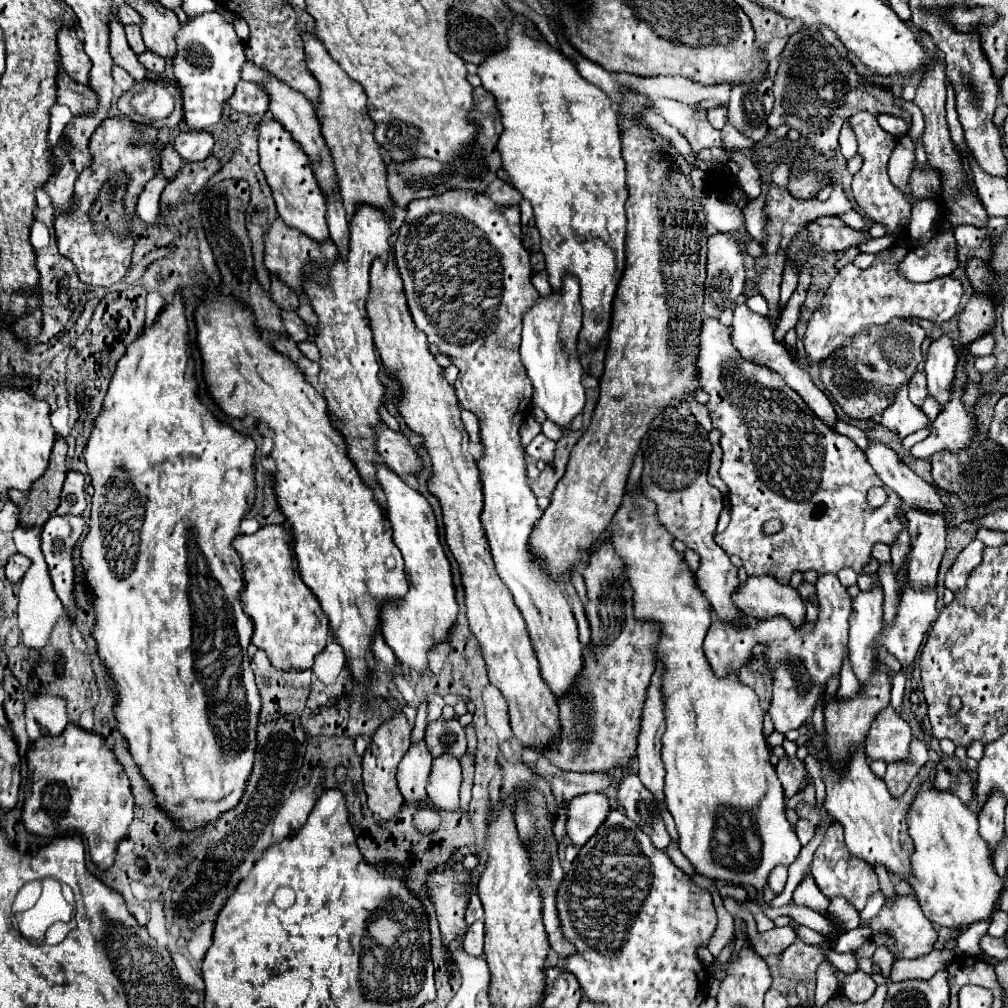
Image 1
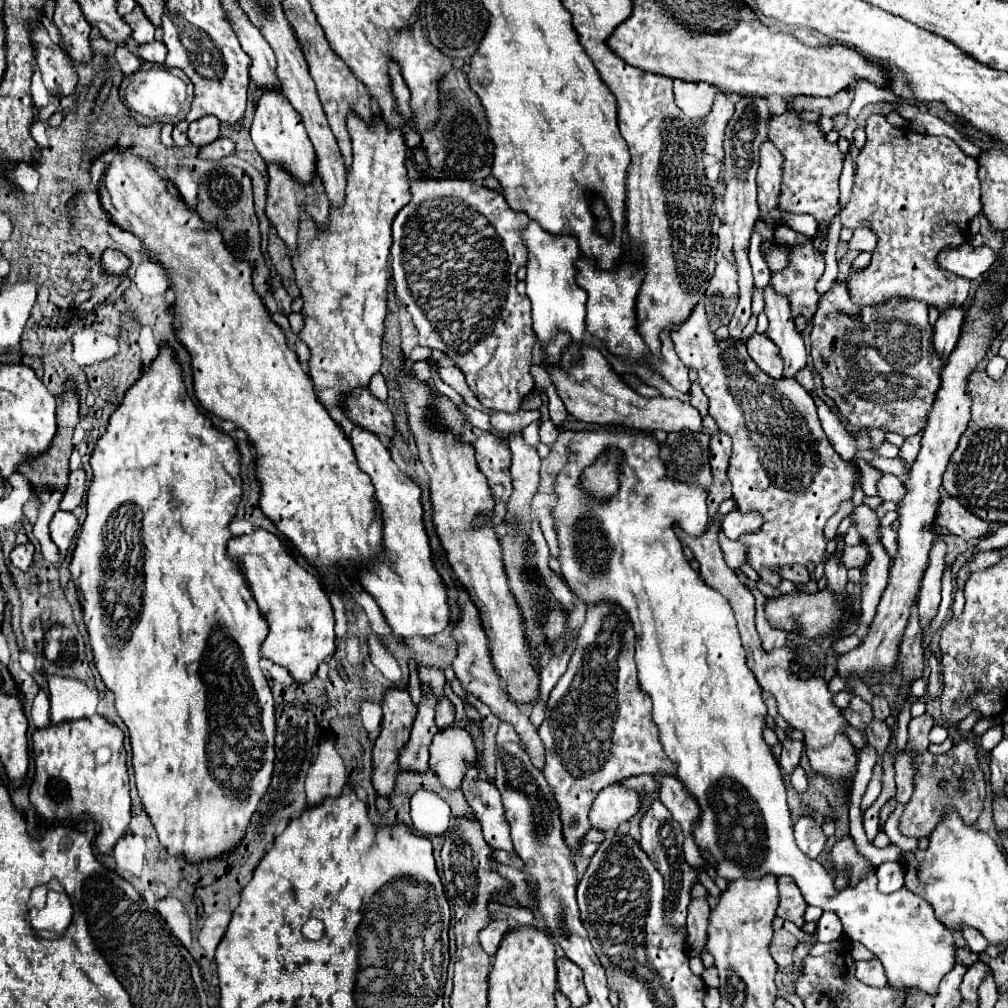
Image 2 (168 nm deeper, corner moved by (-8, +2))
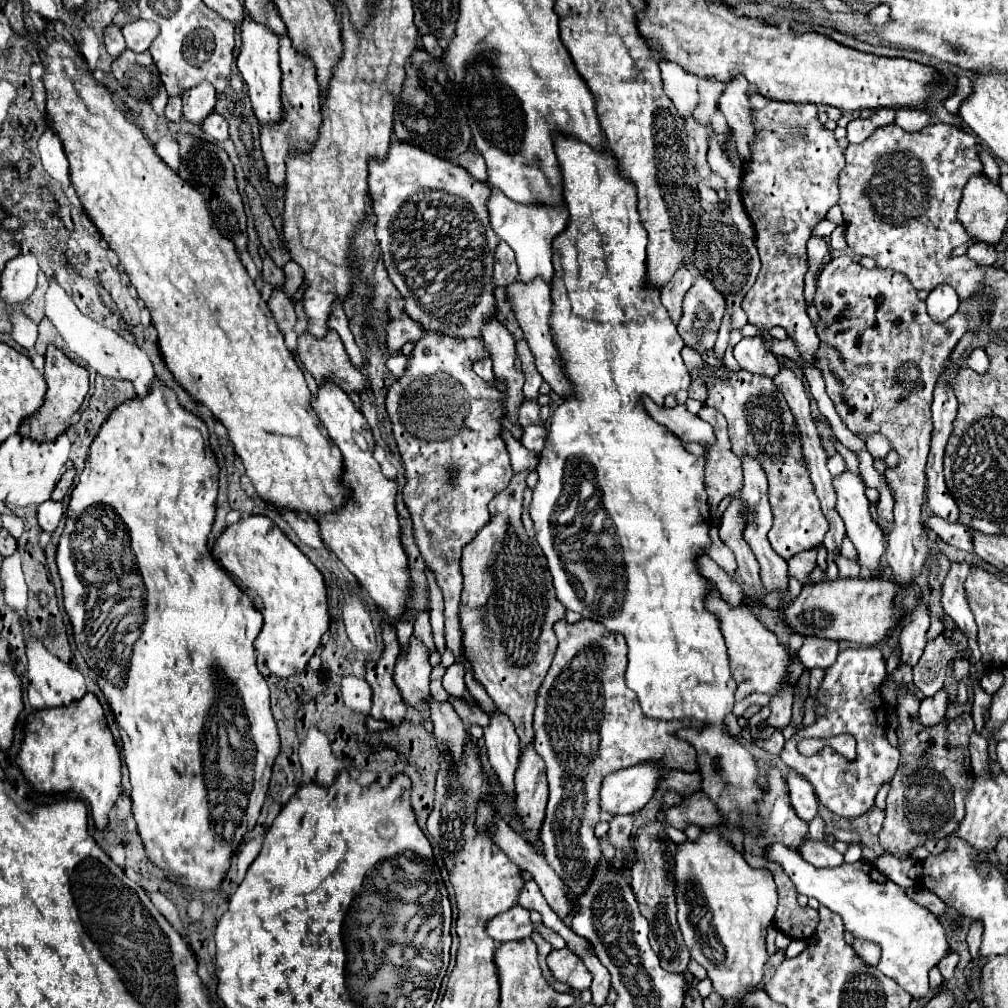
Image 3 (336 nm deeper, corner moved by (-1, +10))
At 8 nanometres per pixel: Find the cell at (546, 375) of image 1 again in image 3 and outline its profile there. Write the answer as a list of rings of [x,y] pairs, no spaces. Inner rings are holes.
[[[493,190],[491,200],[487,202],[487,208],[489,208],[493,230],[515,252],[517,266],[519,266],[519,280],[533,282],[535,278],[543,278],[547,284],[551,284],[553,276],[555,276],[555,270],[551,264],[551,258],[553,258],[551,244],[553,244],[555,236],[559,236],[569,224],[567,210],[563,210],[563,208],[557,210],[551,206],[523,206],[523,204],[517,204],[517,202],[505,198],[505,194],[499,190]]]

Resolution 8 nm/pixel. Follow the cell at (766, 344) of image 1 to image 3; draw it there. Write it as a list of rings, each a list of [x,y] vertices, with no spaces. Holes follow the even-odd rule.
[[[761,336],[743,338],[735,348],[733,356],[737,358],[739,366],[753,372],[753,374],[765,374],[776,376],[780,370],[780,364],[774,354],[771,354],[763,342]]]

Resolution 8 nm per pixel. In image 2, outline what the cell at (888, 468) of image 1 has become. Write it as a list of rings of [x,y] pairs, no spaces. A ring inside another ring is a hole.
[[[944,496],[938,508],[938,518],[936,524],[964,540],[972,540],[972,538],[982,538],[990,534],[990,524],[980,520],[978,516],[970,514],[966,508],[962,508],[956,498]]]

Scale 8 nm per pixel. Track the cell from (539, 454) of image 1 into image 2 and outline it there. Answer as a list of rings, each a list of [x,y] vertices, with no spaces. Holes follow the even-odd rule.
[[[550,420],[540,422],[540,440],[542,440],[544,444],[552,446],[552,444],[556,442],[556,438],[558,438],[558,430],[556,430],[556,426],[554,426]]]

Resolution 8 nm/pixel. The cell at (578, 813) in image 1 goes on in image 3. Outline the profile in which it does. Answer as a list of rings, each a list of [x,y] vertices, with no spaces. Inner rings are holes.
[[[639,764],[609,774],[601,786],[599,806],[611,816],[635,814],[651,800],[657,788],[657,780],[659,768],[655,768],[653,764]]]

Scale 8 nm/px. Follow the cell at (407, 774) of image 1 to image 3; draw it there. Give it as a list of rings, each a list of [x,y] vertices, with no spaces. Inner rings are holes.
[[[411,638],[407,656],[399,656],[395,666],[395,684],[409,708],[419,710],[419,706],[429,698],[429,674],[431,664],[427,648]]]

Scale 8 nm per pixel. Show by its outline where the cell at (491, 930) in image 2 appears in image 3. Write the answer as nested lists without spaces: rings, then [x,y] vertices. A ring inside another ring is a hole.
[[[513,906],[511,910],[497,914],[493,920],[489,920],[485,930],[495,942],[519,940],[519,938],[531,936],[533,922],[529,920],[529,912],[525,908]]]

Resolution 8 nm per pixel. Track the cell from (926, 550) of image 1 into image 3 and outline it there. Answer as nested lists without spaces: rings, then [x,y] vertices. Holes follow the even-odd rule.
[[[921,598],[913,612],[909,614],[909,622],[903,626],[899,642],[901,642],[901,660],[909,666],[915,666],[923,654],[927,644],[927,628],[929,628],[929,608],[927,602]]]

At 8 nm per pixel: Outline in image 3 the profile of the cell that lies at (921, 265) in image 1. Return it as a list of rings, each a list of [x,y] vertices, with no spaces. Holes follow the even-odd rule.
[[[975,242],[967,248],[967,256],[975,260],[979,266],[991,266],[997,260],[997,252],[993,246],[987,246],[985,242]]]

